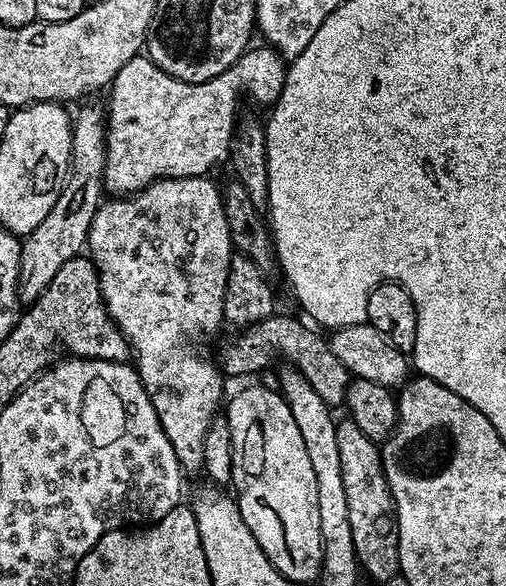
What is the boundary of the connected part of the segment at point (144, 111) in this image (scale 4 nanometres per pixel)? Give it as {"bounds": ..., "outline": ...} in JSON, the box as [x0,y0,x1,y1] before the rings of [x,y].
{"bounds":[107,45,286,186],"outline":[[[268,45],[250,48],[241,55],[241,59],[219,77],[206,82],[180,82],[162,70],[152,57],[136,56],[124,64],[121,71],[113,78],[108,87],[109,102],[107,114],[113,118],[113,158],[129,158],[129,162],[117,162],[113,166],[113,186],[125,186],[133,178],[133,186],[149,186],[159,178],[187,178],[205,176],[216,168],[220,162],[228,163],[231,158],[231,147],[238,125],[237,101],[241,98],[241,89],[248,82],[253,82],[253,94],[261,102],[272,104],[281,95],[285,83],[286,63],[280,54]]]}

